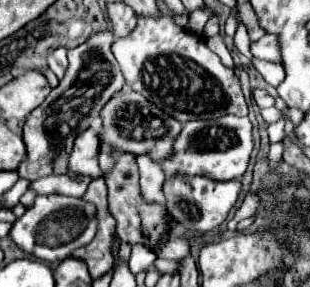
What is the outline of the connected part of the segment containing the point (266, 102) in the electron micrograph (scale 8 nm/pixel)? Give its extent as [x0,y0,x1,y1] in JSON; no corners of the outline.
[252,88,274,108]

